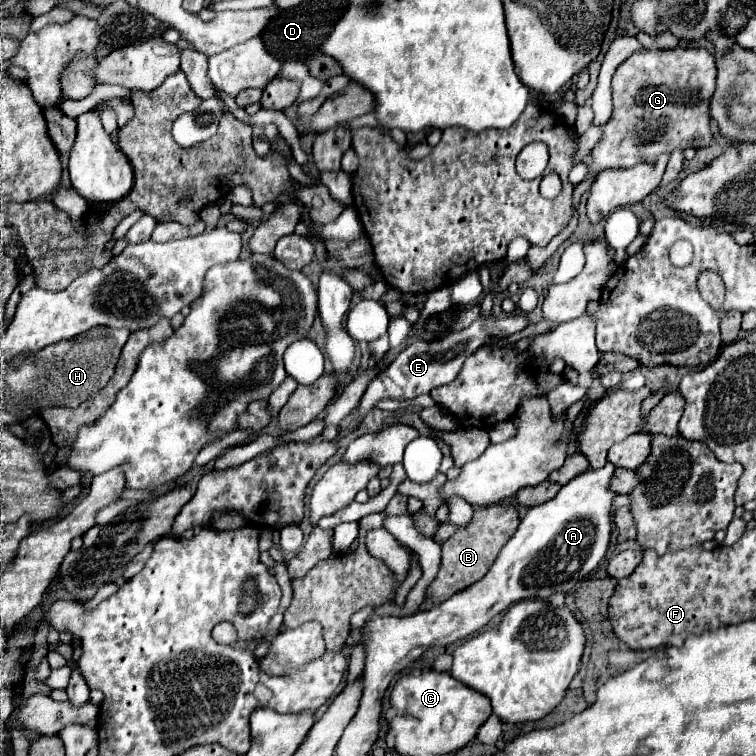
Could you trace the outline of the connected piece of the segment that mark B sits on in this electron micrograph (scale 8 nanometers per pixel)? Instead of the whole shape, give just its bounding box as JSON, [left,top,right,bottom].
[426,502,520,600]

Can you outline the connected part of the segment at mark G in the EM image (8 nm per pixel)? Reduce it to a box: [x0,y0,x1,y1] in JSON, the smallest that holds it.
[588,46,716,172]

